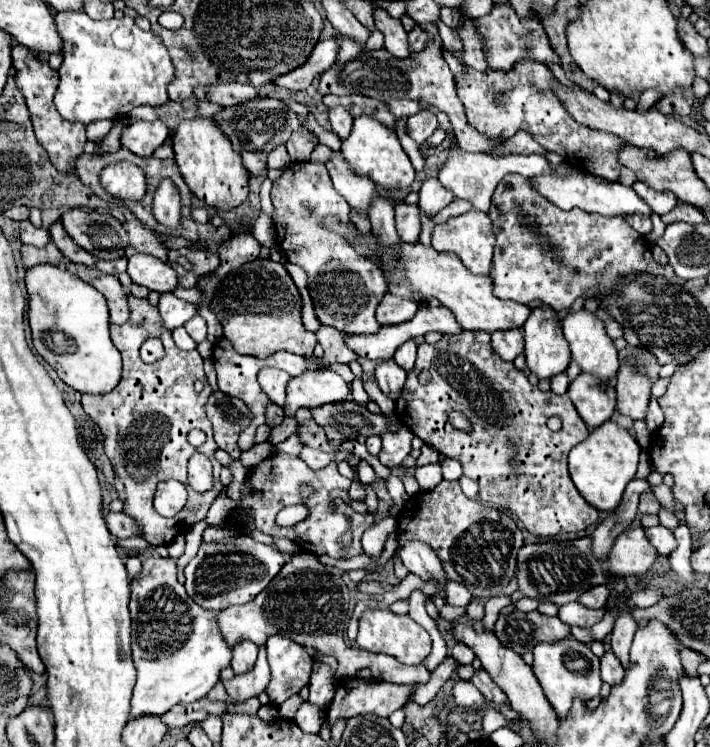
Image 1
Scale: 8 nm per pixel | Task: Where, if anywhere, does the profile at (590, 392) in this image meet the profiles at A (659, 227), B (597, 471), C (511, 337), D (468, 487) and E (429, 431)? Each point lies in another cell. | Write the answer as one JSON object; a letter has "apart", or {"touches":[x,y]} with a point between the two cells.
{"A":"apart","B":{"touches":[601,423]},"C":"apart","D":"apart","E":{"touches":[577,411]}}

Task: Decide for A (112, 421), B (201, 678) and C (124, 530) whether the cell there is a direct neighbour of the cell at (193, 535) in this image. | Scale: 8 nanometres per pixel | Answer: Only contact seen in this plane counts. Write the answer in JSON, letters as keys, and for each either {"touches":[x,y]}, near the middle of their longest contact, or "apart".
{"A":{"touches":[193,525]},"B":{"touches":[177,573]},"C":"apart"}

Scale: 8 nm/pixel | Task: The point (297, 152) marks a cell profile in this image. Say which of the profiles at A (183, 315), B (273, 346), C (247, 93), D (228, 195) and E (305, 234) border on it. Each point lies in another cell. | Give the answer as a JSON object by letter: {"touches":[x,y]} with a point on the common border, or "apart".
{"A":"apart","B":"apart","C":"apart","D":"apart","E":{"touches":[300,161]}}

